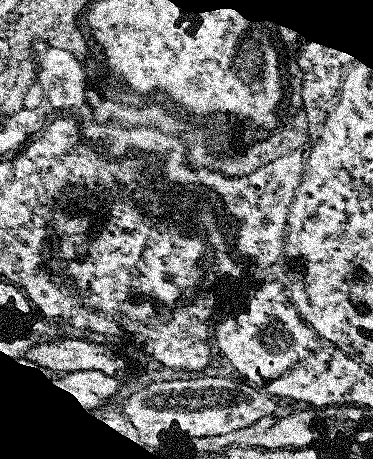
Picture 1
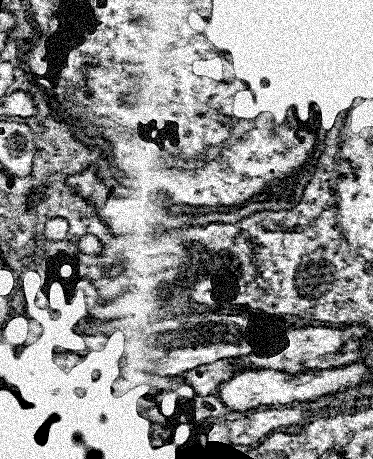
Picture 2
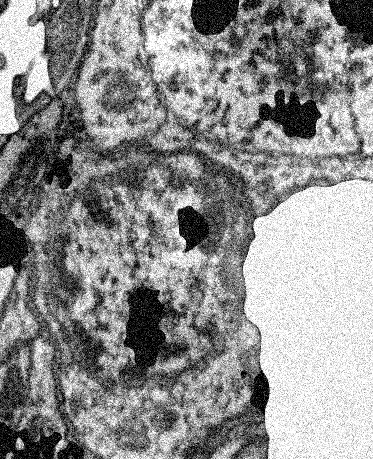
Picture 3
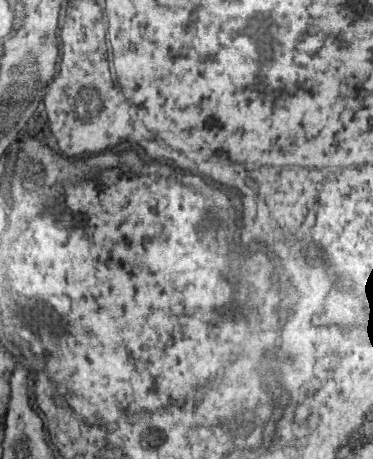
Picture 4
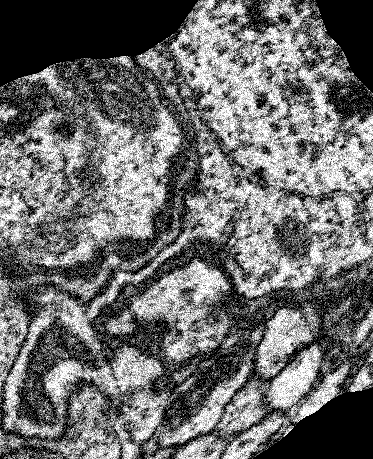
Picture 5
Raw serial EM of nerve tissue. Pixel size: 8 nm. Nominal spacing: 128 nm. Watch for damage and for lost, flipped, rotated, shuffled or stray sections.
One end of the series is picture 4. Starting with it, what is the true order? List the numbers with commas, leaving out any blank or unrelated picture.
4, 3, 1, 5, 2

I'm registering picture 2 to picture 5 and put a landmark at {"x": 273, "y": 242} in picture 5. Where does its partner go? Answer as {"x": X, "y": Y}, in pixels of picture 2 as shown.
{"x": 301, "y": 280}

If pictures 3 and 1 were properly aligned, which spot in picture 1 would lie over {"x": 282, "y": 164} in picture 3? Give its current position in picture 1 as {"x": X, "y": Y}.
{"x": 286, "y": 172}

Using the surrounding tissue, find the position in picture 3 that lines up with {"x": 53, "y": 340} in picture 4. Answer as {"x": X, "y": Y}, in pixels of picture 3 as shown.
{"x": 70, "y": 320}

